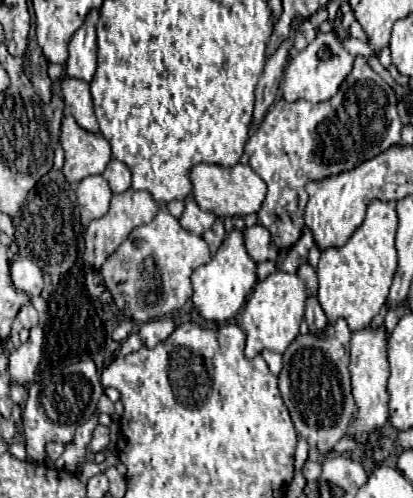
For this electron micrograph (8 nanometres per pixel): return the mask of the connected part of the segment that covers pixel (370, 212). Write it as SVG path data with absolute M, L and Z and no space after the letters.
M373 200L367 208L363 224L353 232L343 248L327 248L321 252L319 260L319 292L317 300L327 314L329 322L335 324L339 318L345 318L351 332L367 328L373 316L379 314L389 286L397 268L397 250L395 250L395 232L397 232L397 212L391 204Z

